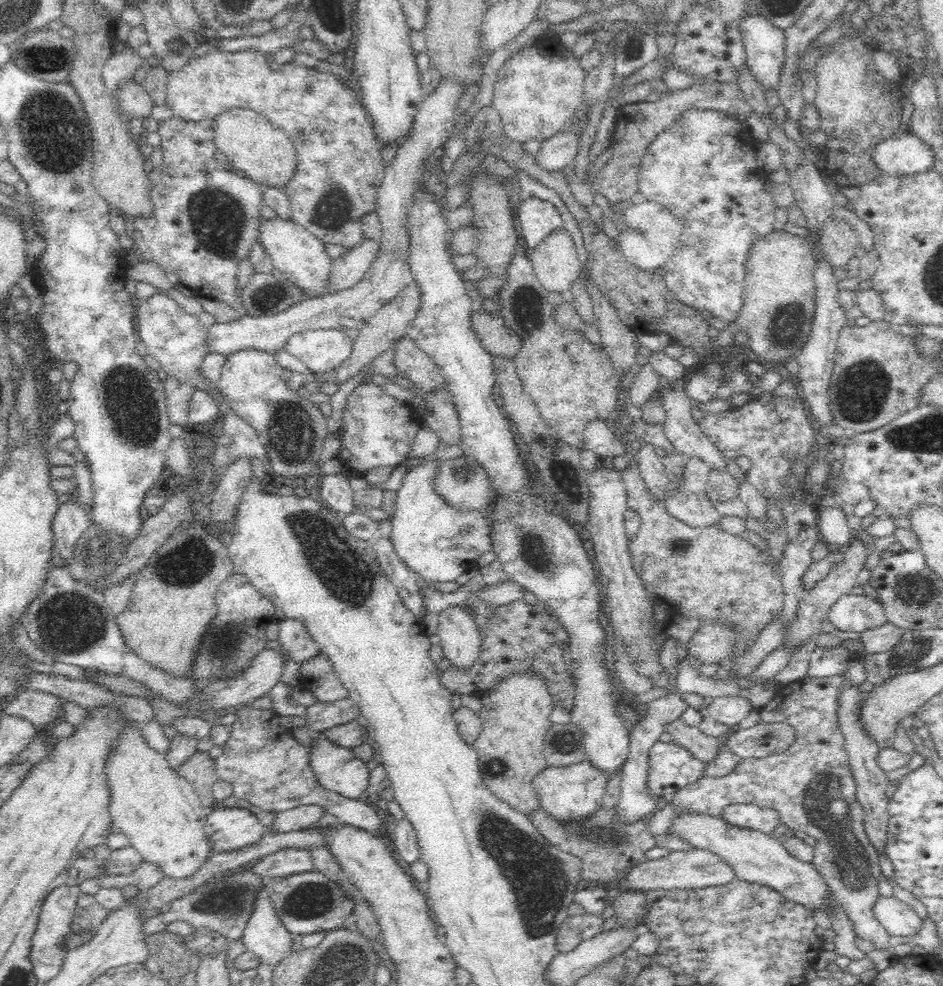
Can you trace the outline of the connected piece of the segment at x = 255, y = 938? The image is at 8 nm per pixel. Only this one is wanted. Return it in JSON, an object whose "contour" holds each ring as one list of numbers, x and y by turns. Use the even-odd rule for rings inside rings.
{"contour":[[270,878,262,881,264,886,258,892,254,912,244,928,242,940,245,948,259,958,259,964,266,964,274,970,294,952,294,935,286,930,269,899,274,882]]}

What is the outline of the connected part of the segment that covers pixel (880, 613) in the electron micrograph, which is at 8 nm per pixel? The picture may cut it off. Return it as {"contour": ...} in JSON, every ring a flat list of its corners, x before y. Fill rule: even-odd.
{"contour":[[855,591,838,598,838,602,830,608,827,619,838,630,853,632,855,636,887,623,882,603]]}

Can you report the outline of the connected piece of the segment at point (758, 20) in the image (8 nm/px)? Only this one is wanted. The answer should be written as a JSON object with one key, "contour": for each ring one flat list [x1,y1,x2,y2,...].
{"contour":[[746,15,739,31,750,72,764,90,776,89,783,71,785,32,762,15]]}

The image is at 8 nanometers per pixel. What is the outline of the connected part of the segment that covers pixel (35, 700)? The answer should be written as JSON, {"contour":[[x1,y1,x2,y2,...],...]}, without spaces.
{"contour":[[34,690,21,693,12,703,5,706,5,714,20,717,32,724,37,731,51,729,63,717,63,701,58,697]]}

